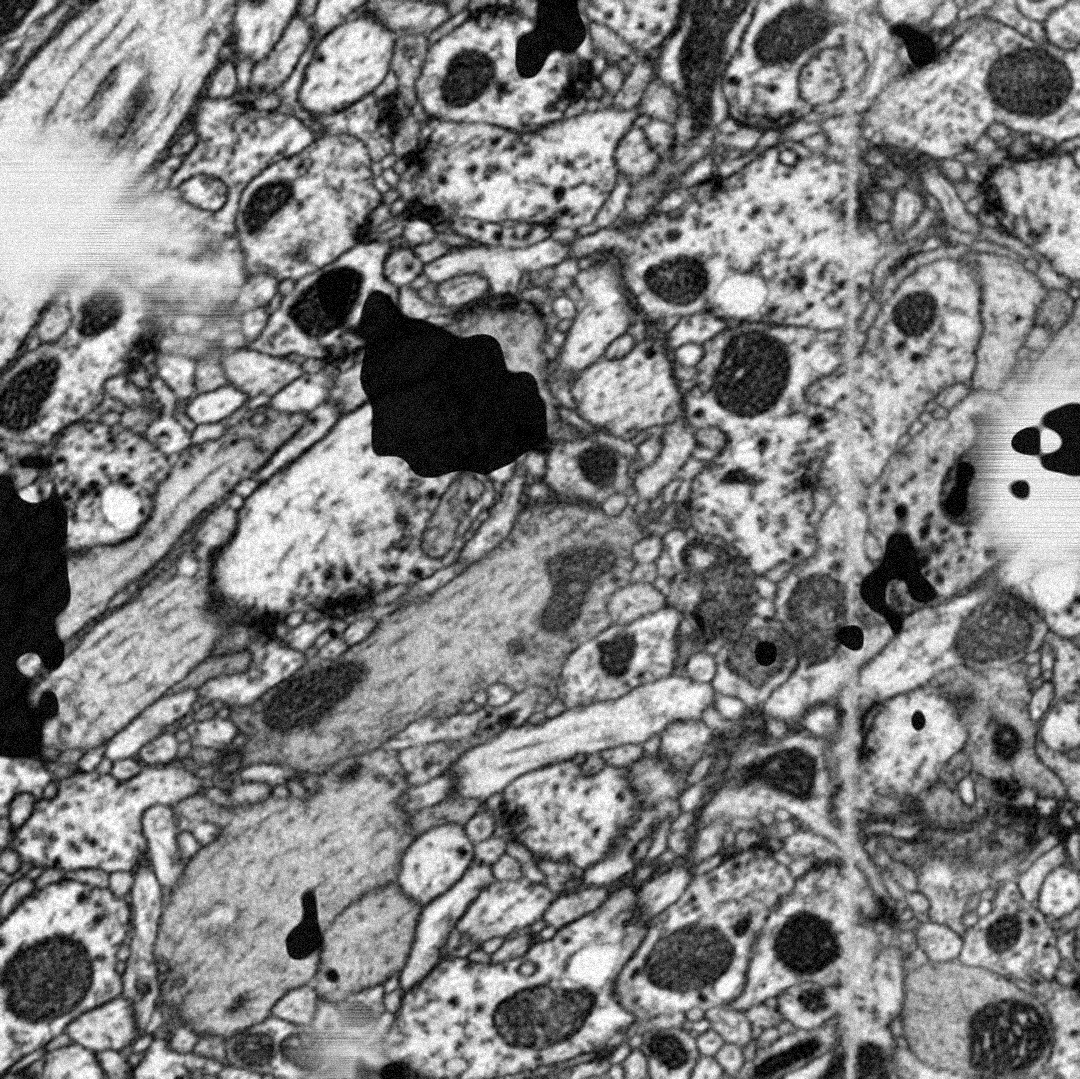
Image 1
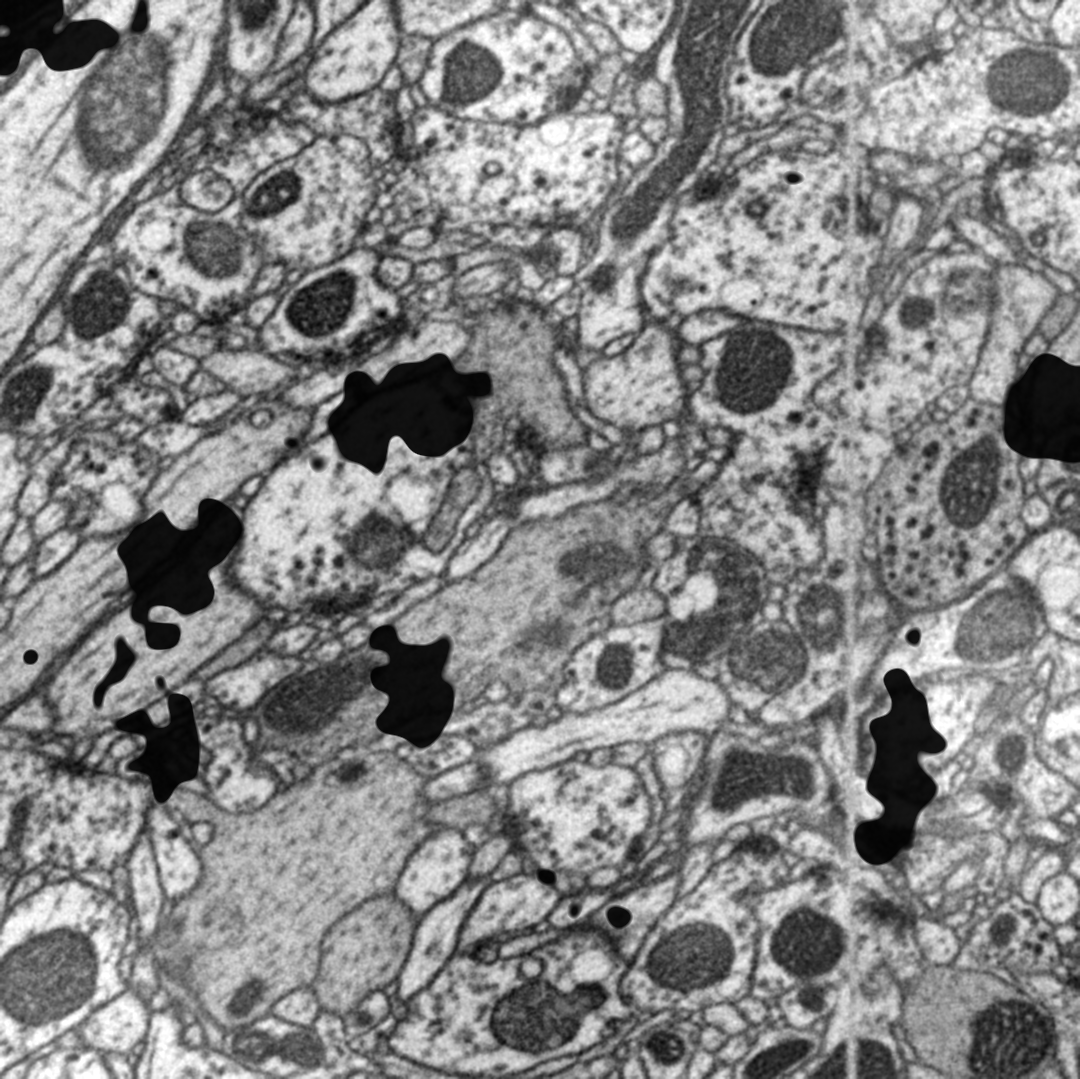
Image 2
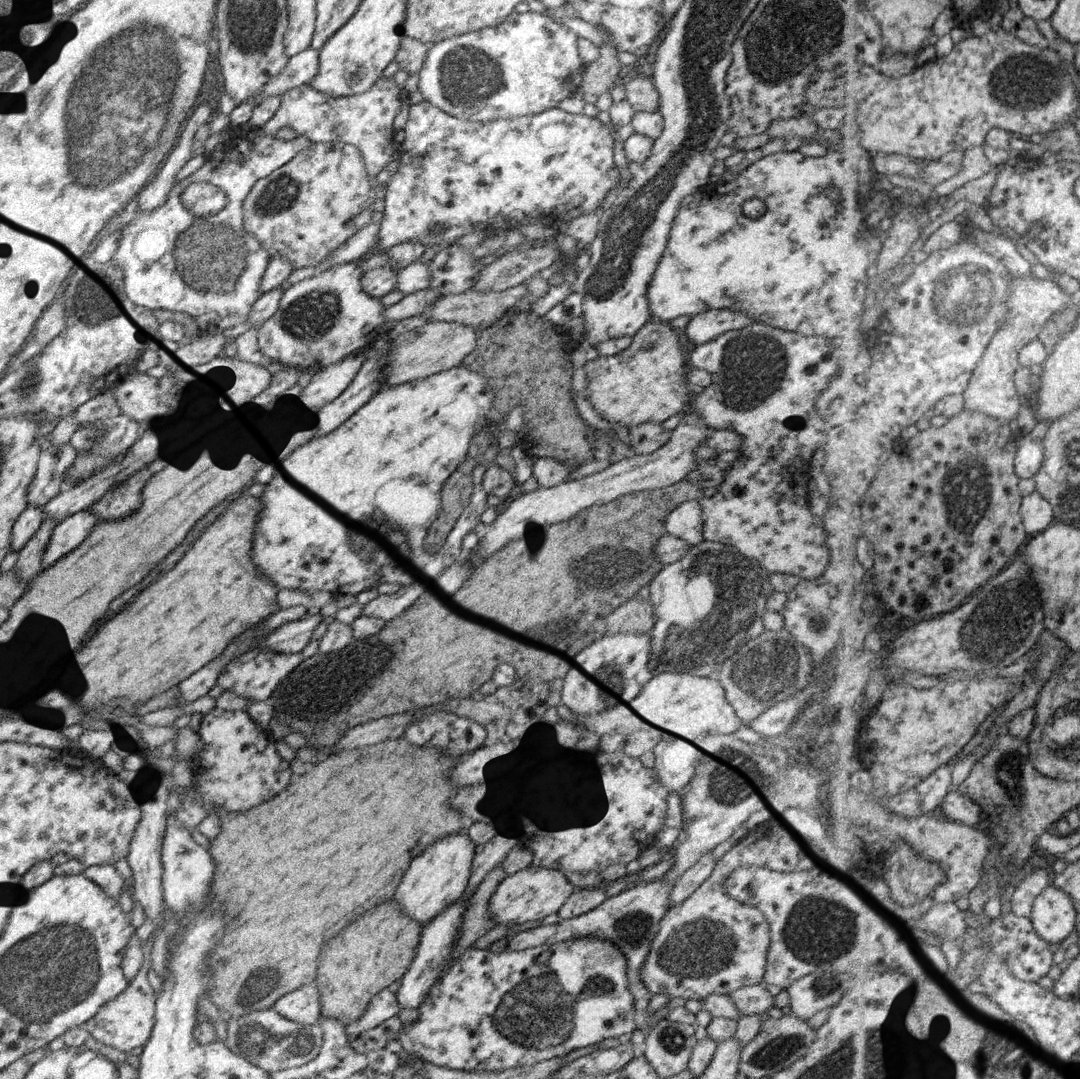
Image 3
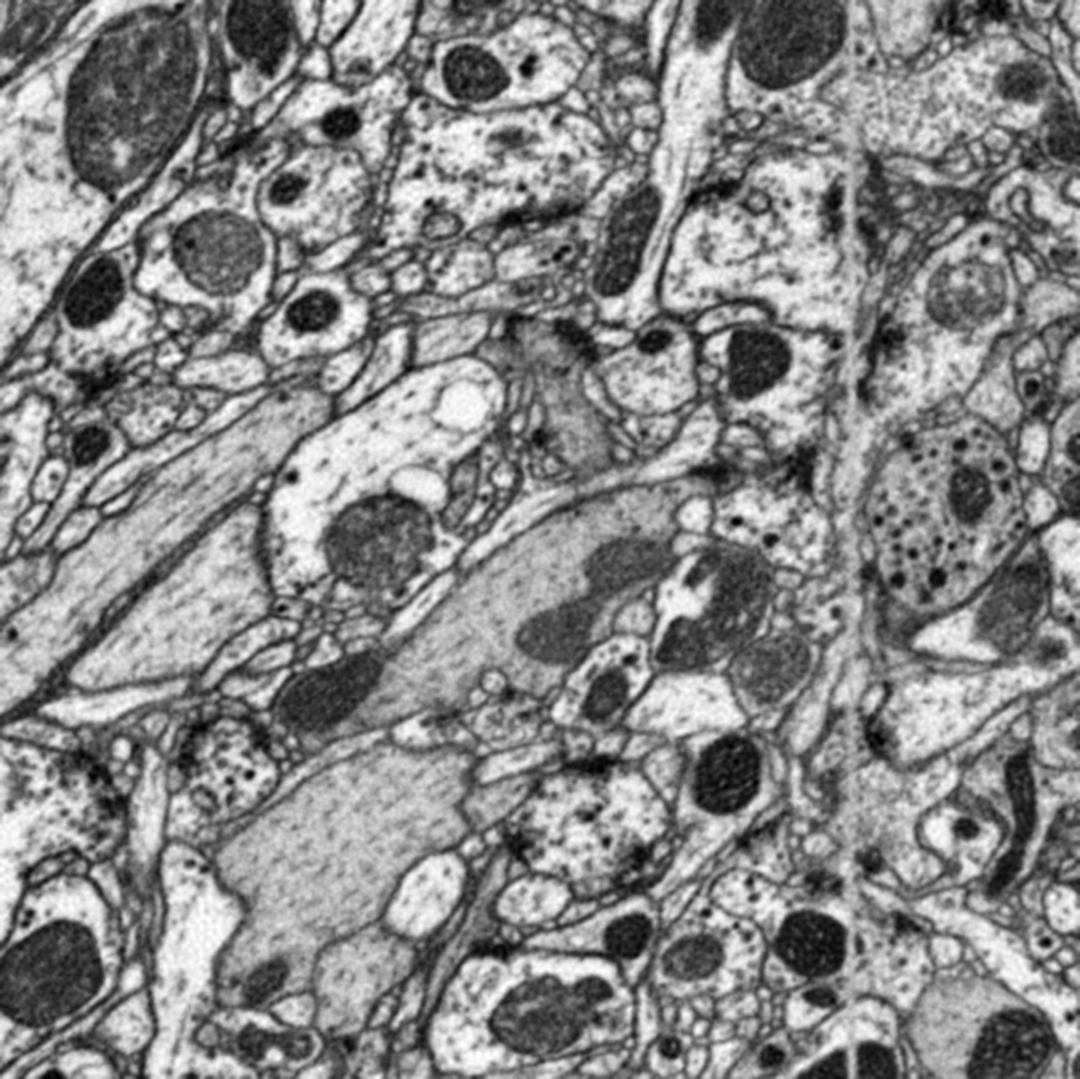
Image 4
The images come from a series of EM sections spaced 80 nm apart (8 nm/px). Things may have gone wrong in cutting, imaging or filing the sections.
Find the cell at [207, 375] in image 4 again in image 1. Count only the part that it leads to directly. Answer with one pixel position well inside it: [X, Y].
[254, 374]

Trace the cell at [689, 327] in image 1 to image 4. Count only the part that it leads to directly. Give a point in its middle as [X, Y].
[716, 319]

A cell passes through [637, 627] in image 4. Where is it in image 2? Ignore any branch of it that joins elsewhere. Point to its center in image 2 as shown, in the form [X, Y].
[639, 605]

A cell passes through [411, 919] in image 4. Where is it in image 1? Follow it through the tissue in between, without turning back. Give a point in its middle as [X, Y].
[437, 859]

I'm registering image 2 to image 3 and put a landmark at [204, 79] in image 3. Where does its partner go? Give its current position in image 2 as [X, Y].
[208, 74]

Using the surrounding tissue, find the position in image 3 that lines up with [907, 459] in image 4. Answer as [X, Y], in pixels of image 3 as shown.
[904, 463]

